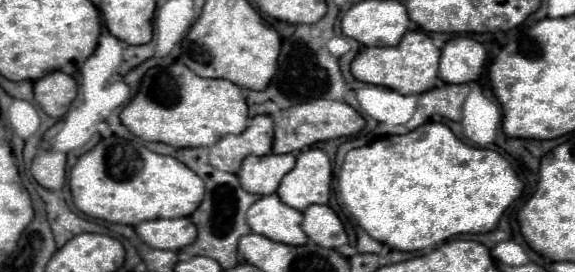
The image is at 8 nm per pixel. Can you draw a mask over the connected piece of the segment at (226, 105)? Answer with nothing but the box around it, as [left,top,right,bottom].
[121,63,247,147]

